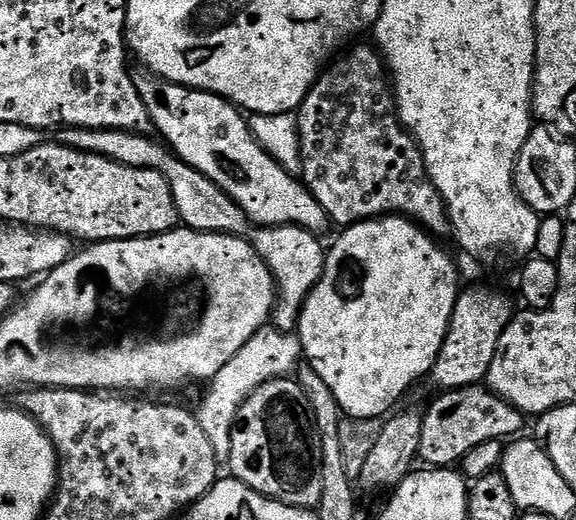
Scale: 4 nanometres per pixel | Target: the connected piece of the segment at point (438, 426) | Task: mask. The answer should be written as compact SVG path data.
M481 383L452 388L441 395L430 409L425 409L422 418L418 454L423 465L435 468L454 466L469 454L472 446L480 446L480 442L505 441L521 433L518 431L522 428L524 414Z

